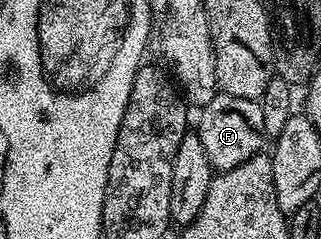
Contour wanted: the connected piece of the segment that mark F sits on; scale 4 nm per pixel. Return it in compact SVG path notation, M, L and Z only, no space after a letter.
M218 93L201 108L200 113L202 116L198 119L196 134L200 137L200 145L204 145L204 153L215 172L236 169L263 150L262 139L264 140L266 130L259 100Z

